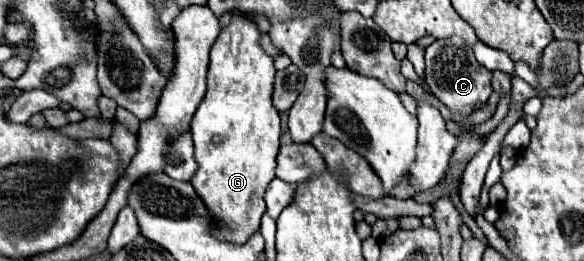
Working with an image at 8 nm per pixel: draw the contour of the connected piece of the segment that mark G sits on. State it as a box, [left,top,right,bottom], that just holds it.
[190,16,280,244]

